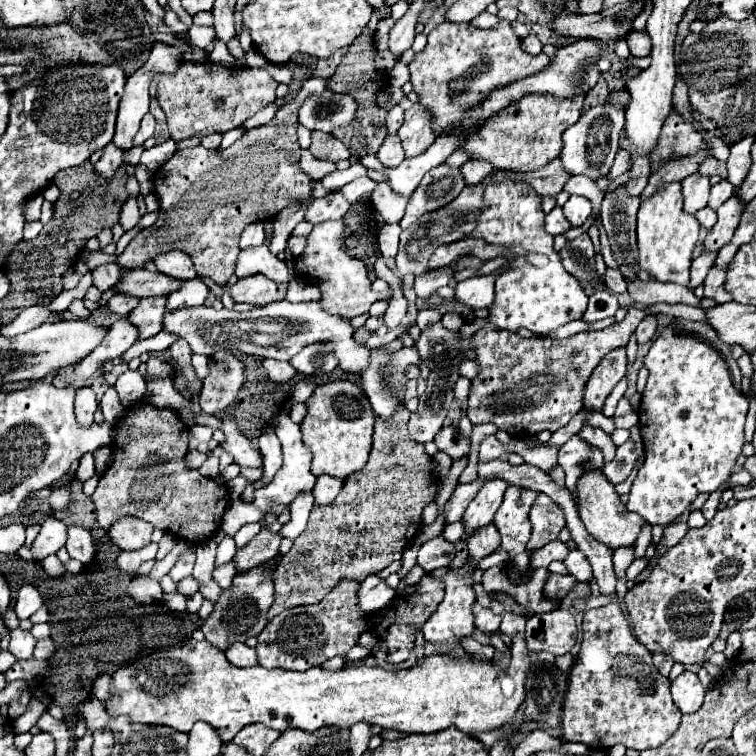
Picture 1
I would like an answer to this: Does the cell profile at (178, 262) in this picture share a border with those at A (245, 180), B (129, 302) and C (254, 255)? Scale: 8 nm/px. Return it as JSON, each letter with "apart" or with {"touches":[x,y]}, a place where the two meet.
{"A":{"touches":[184,252]},"B":"apart","C":"apart"}

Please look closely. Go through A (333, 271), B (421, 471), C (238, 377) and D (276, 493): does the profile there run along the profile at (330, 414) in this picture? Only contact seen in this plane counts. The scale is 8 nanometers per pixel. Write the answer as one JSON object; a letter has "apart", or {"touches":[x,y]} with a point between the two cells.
{"A":"apart","B":{"touches":[369,451]},"C":"apart","D":{"touches":[309,451]}}

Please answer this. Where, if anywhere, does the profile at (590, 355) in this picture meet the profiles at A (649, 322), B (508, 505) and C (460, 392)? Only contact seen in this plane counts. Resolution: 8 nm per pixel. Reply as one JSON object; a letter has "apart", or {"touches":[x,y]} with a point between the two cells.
{"A":{"touches":[642,320]},"B":"apart","C":{"touches":[468,395]}}

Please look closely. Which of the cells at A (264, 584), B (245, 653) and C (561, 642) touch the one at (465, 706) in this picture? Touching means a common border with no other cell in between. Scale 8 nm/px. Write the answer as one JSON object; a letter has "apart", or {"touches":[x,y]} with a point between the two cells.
{"A":{"touches":[213,646]},"B":{"touches":[234,664]},"C":{"touches":[524,636]}}

